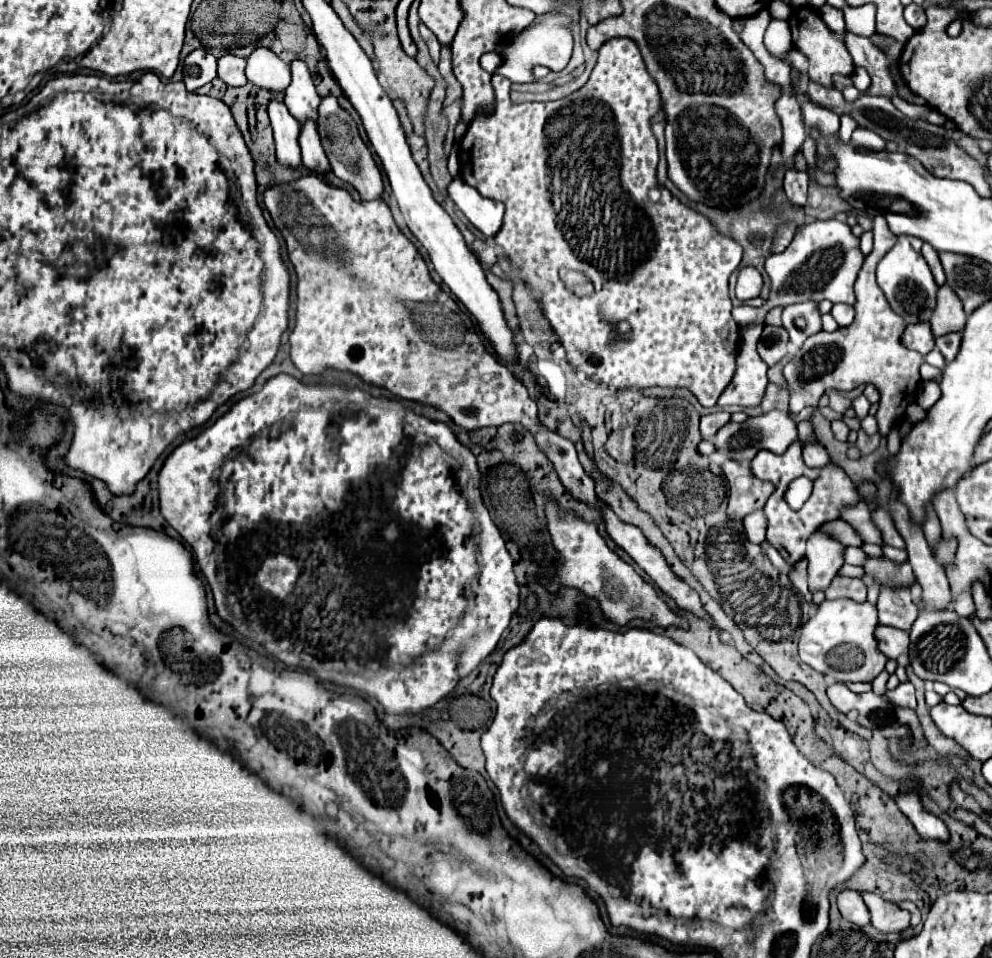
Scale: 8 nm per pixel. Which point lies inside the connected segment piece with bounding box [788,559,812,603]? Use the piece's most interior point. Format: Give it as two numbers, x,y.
798,574

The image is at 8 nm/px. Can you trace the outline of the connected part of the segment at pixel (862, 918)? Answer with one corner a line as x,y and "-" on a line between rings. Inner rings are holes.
842,891
838,895
838,909
842,913
844,919
848,919
854,925
868,925
870,923
870,915
868,915
868,907
864,905
864,899
858,891

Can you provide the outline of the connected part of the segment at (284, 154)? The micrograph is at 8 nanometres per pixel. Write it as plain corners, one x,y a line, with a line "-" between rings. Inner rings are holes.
270,101
268,105
268,115
270,123
274,129
274,143
276,143
276,159
278,163
286,163
290,169
302,167
302,157
300,157
300,123
290,115
284,103
280,101

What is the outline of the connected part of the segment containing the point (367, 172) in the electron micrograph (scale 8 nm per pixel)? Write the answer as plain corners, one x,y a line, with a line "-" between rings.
324,97
320,107
318,107
318,133
322,139
322,145
326,149
326,155
330,159
332,171
338,179
350,183
358,193
362,201
372,201
372,199
382,199
384,195
384,181
382,181
382,173
370,153
370,149
366,147
366,143
362,141
358,127
354,123
354,119
348,115
348,111
344,111
336,97

